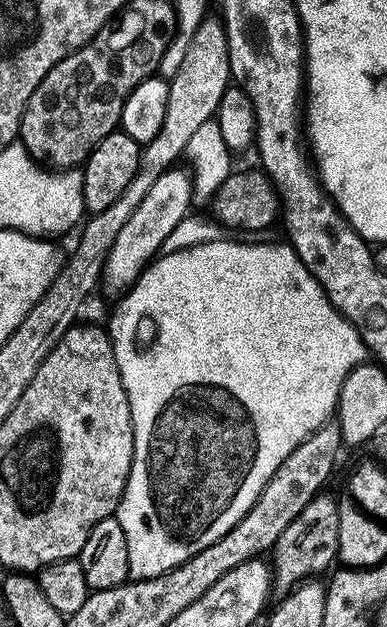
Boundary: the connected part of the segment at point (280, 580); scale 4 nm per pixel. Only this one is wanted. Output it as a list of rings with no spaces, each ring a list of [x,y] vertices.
[[[321,495],[314,498],[313,502],[296,519],[274,548],[274,556],[270,565],[274,570],[274,589],[277,594],[287,595],[303,585],[306,581],[319,578],[319,573],[327,574],[337,564],[340,555],[338,543],[338,527],[340,526],[340,506],[337,498]]]

